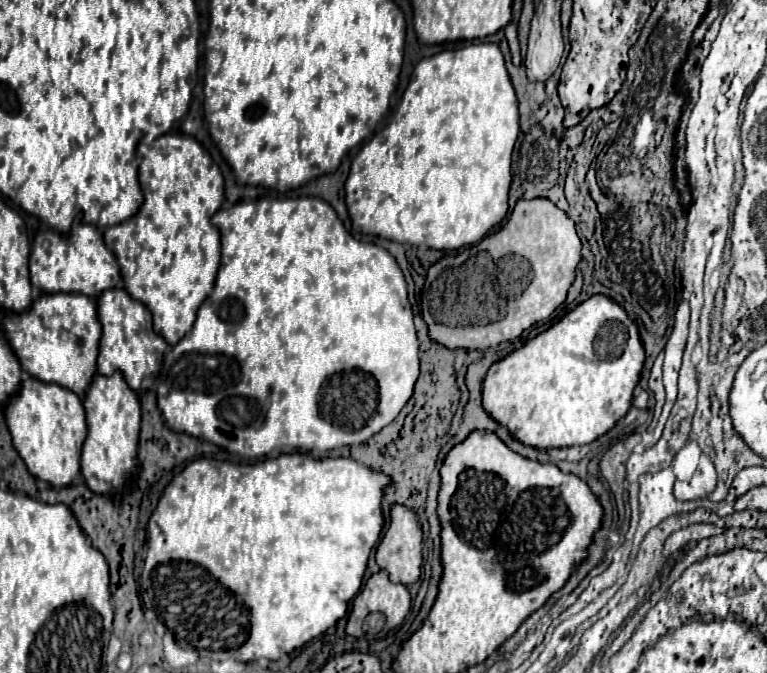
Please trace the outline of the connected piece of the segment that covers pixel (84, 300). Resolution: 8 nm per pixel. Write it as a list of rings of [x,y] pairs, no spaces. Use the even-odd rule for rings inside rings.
[[[43,294],[23,314],[1,314],[5,338],[19,358],[21,368],[41,382],[59,384],[85,400],[87,388],[97,372],[101,324],[97,304],[83,294]]]

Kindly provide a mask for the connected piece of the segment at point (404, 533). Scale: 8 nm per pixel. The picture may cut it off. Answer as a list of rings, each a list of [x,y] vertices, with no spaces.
[[[393,506],[391,508],[391,524],[381,540],[381,544],[377,546],[377,554],[375,554],[377,564],[389,572],[391,582],[397,584],[415,584],[421,578],[421,564],[423,564],[423,532],[421,526],[417,522],[415,512],[403,508],[403,506]]]

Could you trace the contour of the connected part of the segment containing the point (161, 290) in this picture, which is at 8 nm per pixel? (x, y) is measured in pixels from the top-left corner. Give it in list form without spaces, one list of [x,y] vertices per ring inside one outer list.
[[[165,134],[155,140],[141,140],[137,146],[137,164],[145,202],[131,222],[105,228],[103,238],[121,266],[125,290],[149,308],[155,334],[163,336],[171,346],[175,346],[193,328],[199,304],[207,300],[215,286],[221,246],[219,230],[209,220],[221,208],[225,198],[223,176],[219,166],[199,146],[199,142],[185,134]]]

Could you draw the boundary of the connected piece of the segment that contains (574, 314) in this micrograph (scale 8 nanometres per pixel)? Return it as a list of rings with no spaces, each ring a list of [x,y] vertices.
[[[591,296],[565,314],[523,348],[495,362],[483,380],[483,408],[519,442],[535,448],[563,448],[591,444],[609,432],[631,408],[631,396],[645,364],[639,328],[627,312],[607,296]]]

